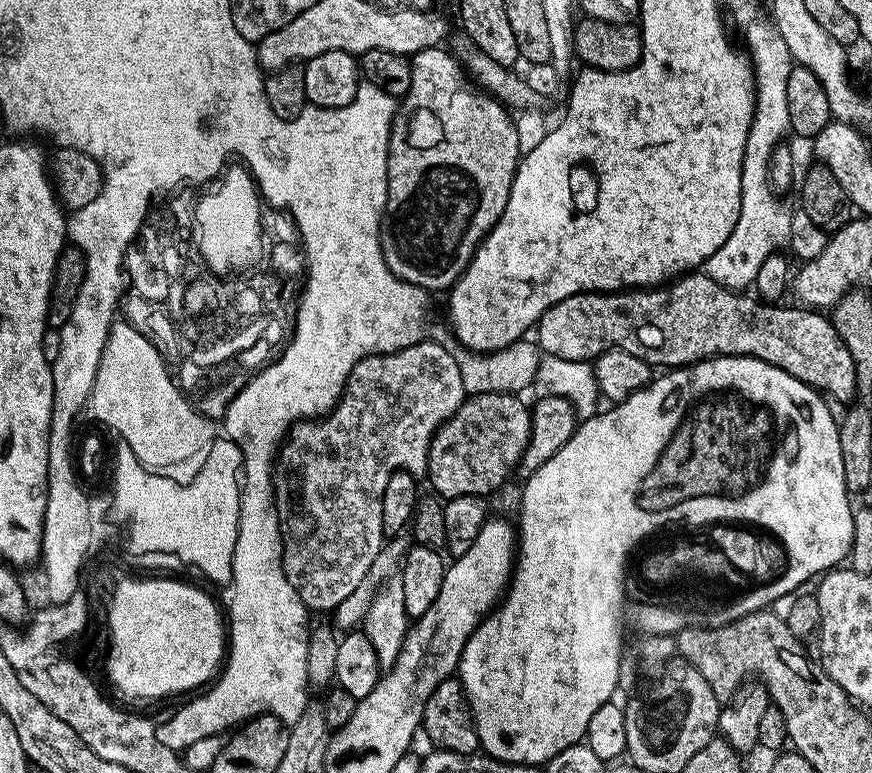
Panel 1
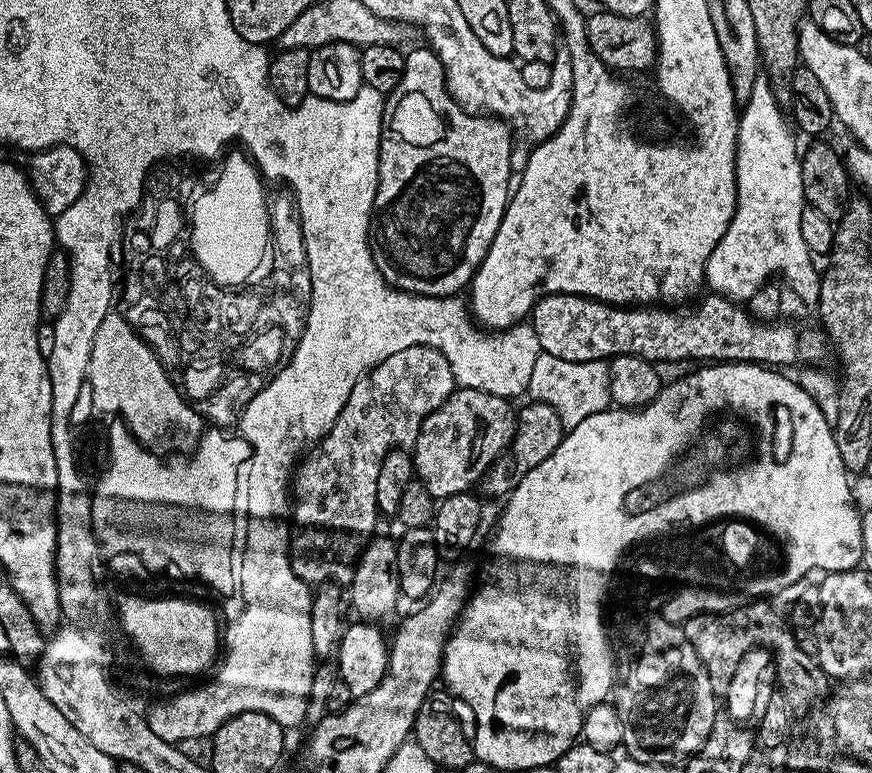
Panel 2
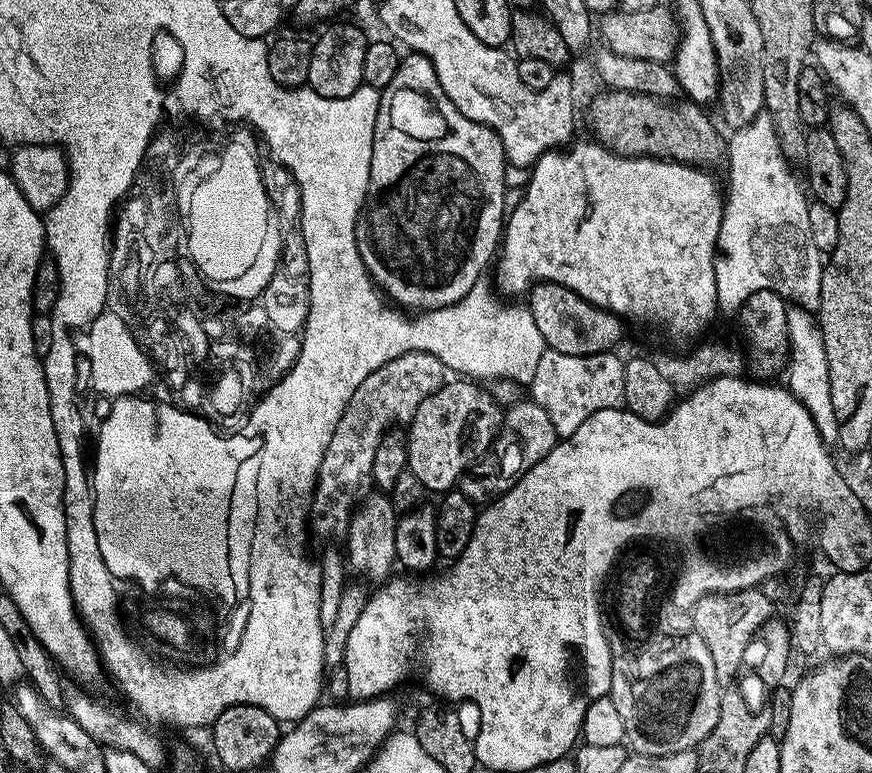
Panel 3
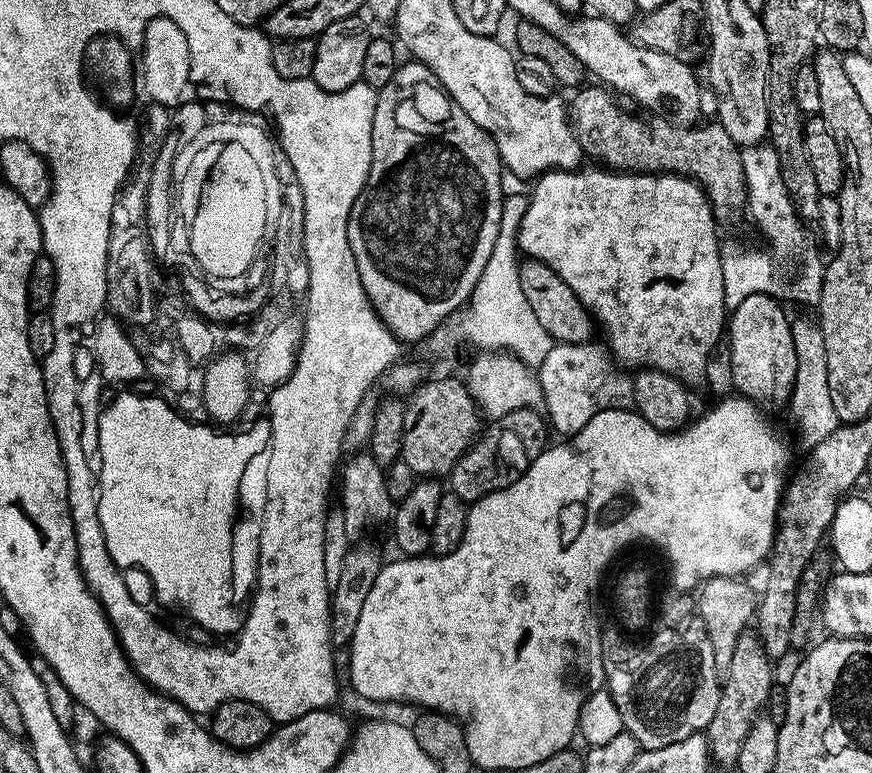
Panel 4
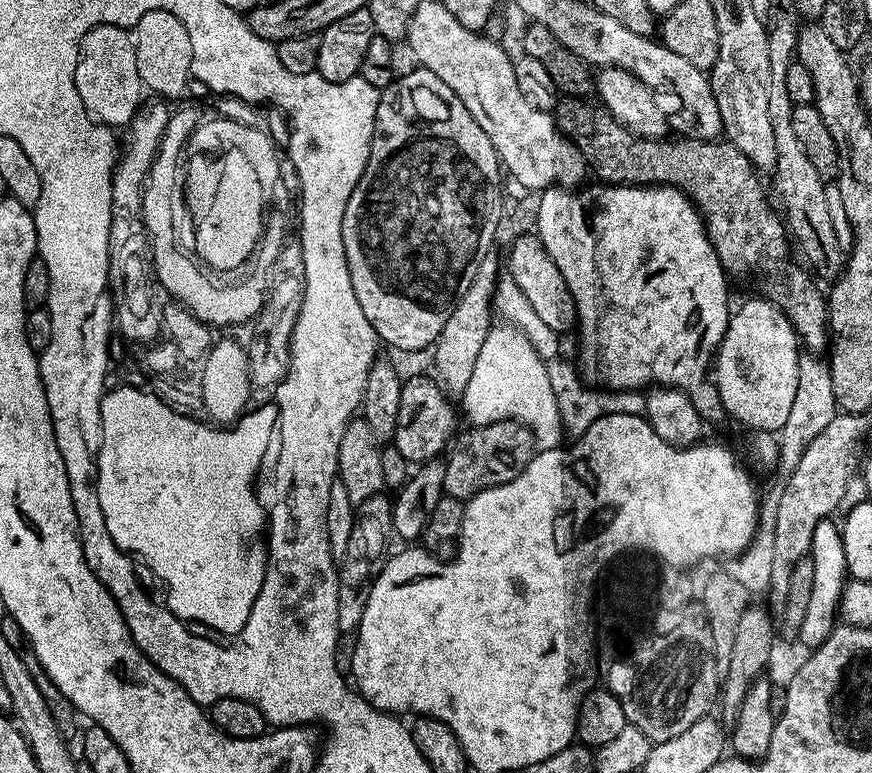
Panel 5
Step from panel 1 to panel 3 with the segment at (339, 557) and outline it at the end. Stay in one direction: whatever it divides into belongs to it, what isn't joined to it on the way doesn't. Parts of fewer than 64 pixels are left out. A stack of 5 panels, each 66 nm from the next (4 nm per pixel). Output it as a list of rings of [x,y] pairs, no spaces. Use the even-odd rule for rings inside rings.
[[[404,352],[398,358],[388,360],[386,366],[373,368],[371,374],[364,377],[362,386],[356,387],[354,398],[348,400],[346,410],[341,412],[339,422],[333,427],[334,438],[330,438],[326,458],[322,458],[318,480],[328,480],[328,484],[332,484],[332,480],[336,480],[336,484],[344,480],[344,484],[348,484],[348,492],[356,496],[361,491],[360,483],[371,477],[374,454],[378,454],[378,442],[382,442],[395,429],[392,428],[395,424],[411,424],[418,406],[422,406],[422,402],[426,402],[426,398],[430,398],[430,394],[437,392],[444,383],[444,361],[439,360],[435,352]]]

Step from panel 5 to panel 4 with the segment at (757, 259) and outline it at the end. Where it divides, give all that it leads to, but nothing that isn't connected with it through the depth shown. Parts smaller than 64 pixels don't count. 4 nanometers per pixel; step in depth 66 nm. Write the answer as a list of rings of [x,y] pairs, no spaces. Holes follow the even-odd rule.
[[[589,86],[581,87],[579,90],[571,93],[572,101],[567,101],[566,107],[568,109],[568,120],[572,123],[572,129],[574,134],[578,138],[580,143],[580,151],[585,157],[593,156],[593,161],[599,162],[603,167],[609,170],[615,170],[618,172],[647,172],[649,174],[667,174],[670,176],[684,176],[687,180],[695,180],[701,188],[704,189],[706,195],[708,195],[709,202],[712,203],[712,210],[716,213],[717,217],[724,218],[731,214],[735,208],[743,209],[746,204],[746,197],[744,195],[744,171],[742,170],[742,160],[740,153],[742,151],[741,145],[734,142],[734,138],[730,138],[730,134],[726,134],[726,130],[722,130],[722,126],[719,122],[711,122],[712,124],[704,124],[705,122],[697,122],[691,126],[682,124],[679,122],[673,122],[671,124],[668,120],[652,120],[647,124],[640,116],[635,116],[632,112],[627,112],[626,109],[620,108],[620,104],[615,95],[607,87],[595,86],[596,88],[588,88]]]

